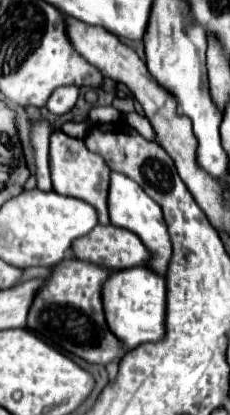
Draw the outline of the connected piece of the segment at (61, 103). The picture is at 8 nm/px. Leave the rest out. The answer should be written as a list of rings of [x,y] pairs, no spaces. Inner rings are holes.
[[[71,85],[71,87],[59,87],[49,97],[47,109],[51,113],[55,113],[55,115],[65,115],[67,111],[73,109],[73,105],[77,103],[77,97],[79,97],[79,87],[75,87],[75,85]]]

